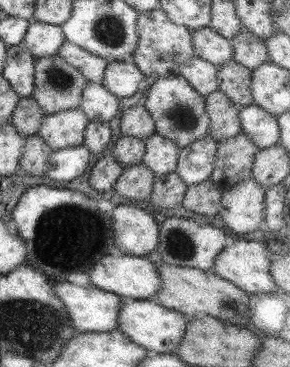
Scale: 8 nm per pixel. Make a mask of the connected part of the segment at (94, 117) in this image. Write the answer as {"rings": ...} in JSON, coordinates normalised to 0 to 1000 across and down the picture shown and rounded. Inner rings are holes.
{"rings":[[[300,223],[269,294],[297,313],[307,330],[338,330],[369,338],[407,316],[410,270],[338,226]]]}

